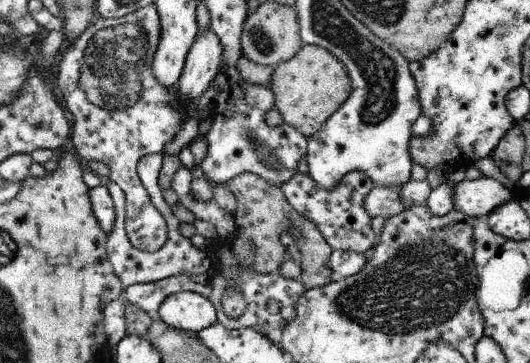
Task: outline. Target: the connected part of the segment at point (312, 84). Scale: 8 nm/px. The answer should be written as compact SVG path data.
M304 44L299 54L277 65L270 85L276 93L276 110L281 113L285 127L297 129L309 138L324 127L324 123L336 113L352 91L351 76L344 64L331 51L315 44Z

